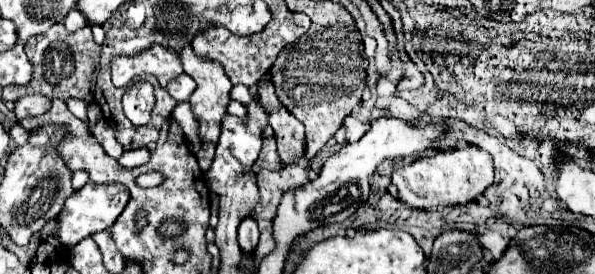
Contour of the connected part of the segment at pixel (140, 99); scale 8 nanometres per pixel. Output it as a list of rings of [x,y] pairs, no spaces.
[[[147,81],[133,83],[127,87],[123,95],[123,109],[127,119],[135,125],[147,125],[151,121],[151,109],[155,105],[155,95],[153,95],[153,85]]]

